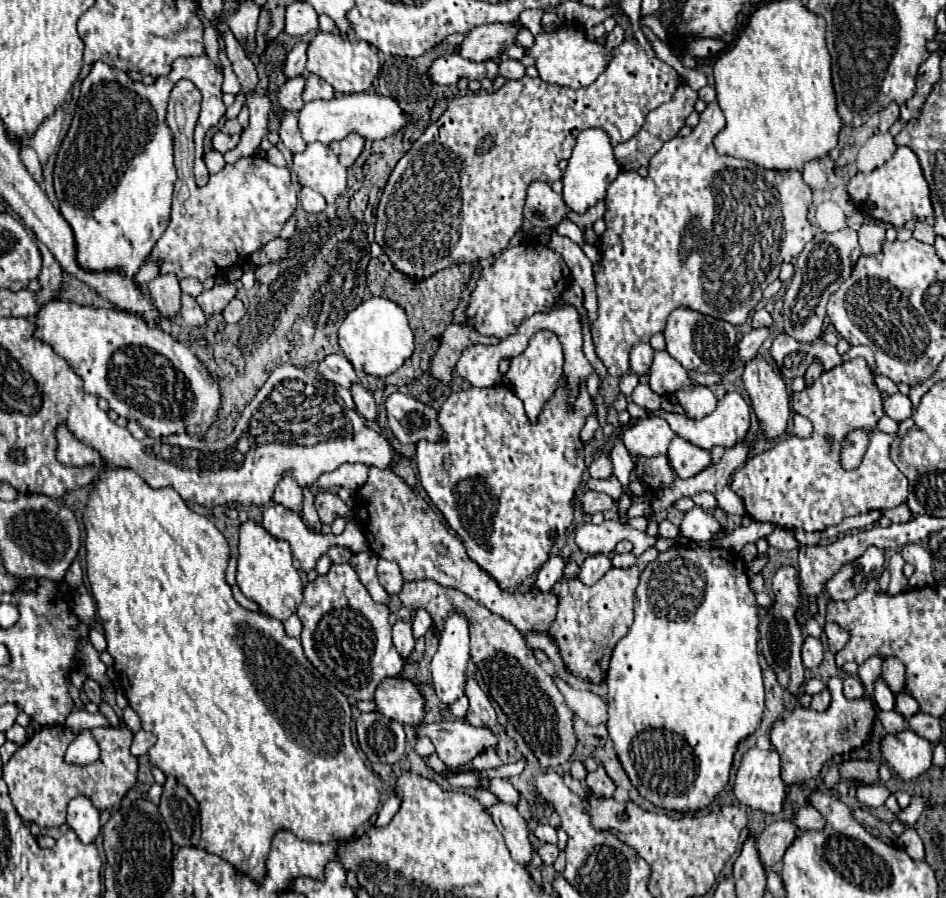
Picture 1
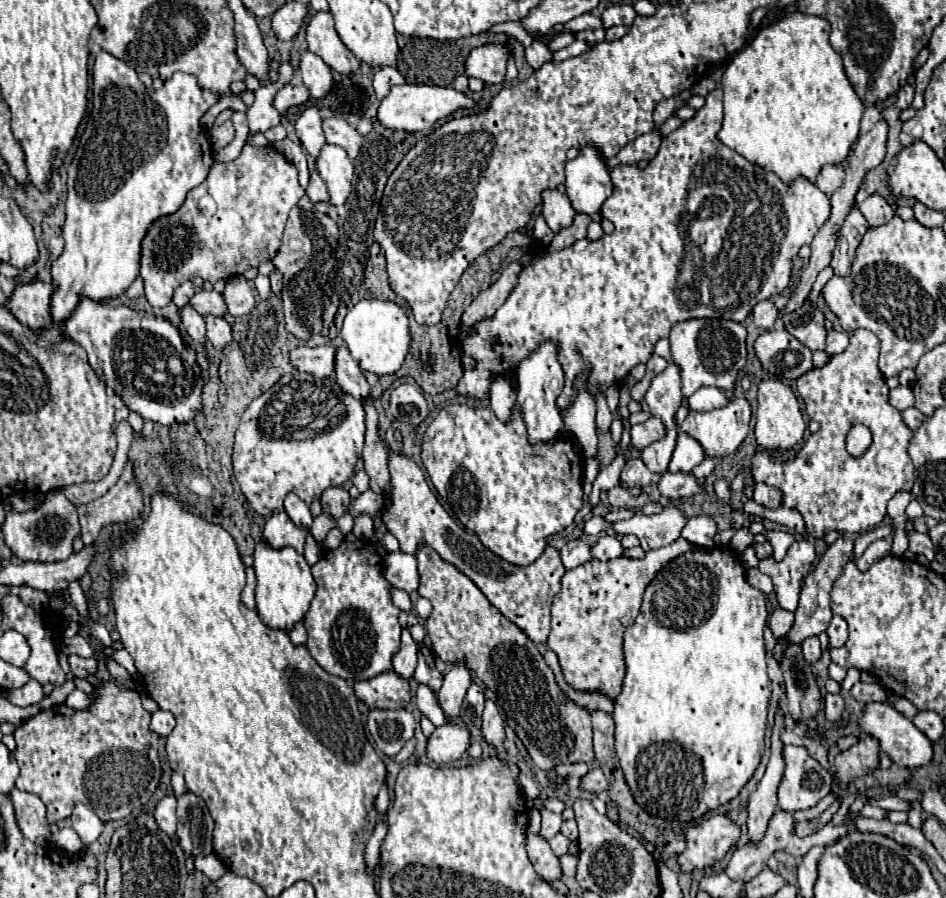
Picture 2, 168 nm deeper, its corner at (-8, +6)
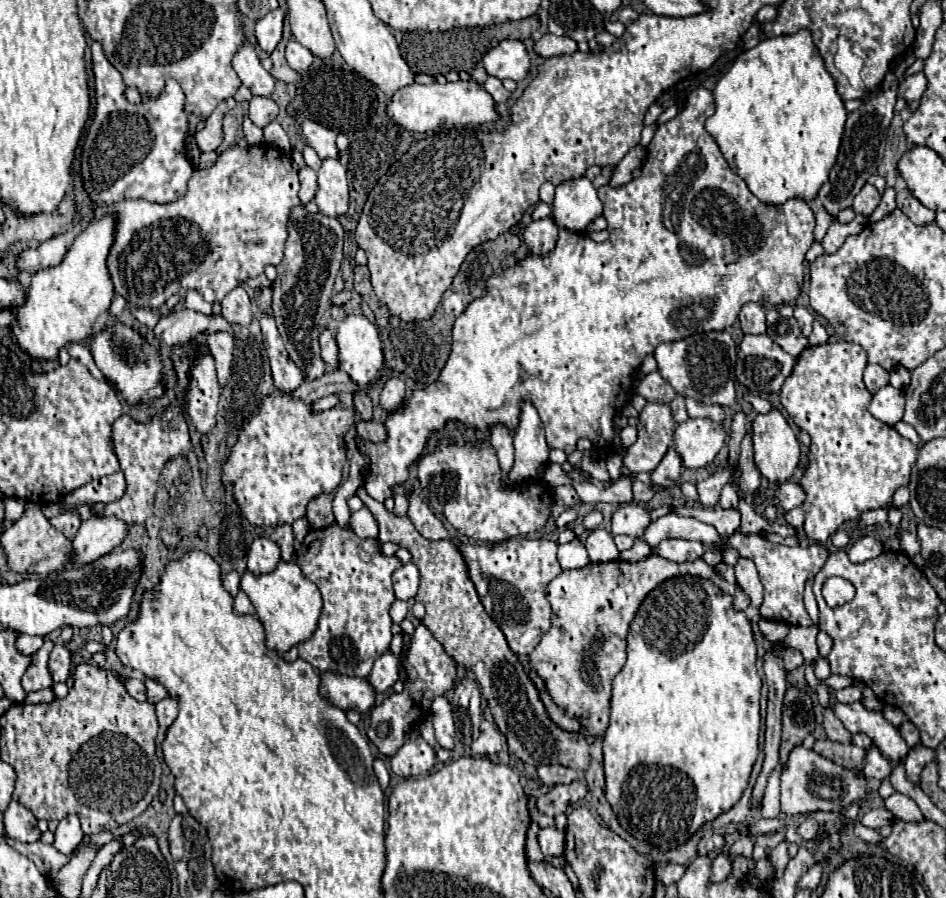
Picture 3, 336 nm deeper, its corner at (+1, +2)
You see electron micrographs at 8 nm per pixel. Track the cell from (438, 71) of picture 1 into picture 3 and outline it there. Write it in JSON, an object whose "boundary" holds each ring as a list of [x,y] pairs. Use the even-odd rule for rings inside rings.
{"boundary":[[[504,40],[480,62],[488,74],[498,76],[500,80],[512,78],[516,82],[524,80],[532,66],[532,56],[520,40]]]}

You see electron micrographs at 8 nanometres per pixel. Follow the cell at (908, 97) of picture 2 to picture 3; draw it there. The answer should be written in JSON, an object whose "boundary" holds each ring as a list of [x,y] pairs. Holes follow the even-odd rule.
{"boundary":[[[918,72],[918,74],[906,76],[902,80],[902,84],[900,84],[900,98],[904,98],[906,102],[920,100],[924,90],[926,90],[926,76],[924,76],[924,72]]]}

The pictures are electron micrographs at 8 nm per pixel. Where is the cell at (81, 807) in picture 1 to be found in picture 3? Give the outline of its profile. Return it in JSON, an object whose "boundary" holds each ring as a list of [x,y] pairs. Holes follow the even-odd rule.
{"boundary":[[[66,816],[58,822],[52,846],[62,854],[70,854],[82,842],[82,838],[84,838],[84,832],[80,828],[80,820],[76,816]]]}

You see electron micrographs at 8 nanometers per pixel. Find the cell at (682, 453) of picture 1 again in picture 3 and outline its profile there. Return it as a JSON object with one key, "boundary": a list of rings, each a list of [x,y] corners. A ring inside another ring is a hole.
{"boundary":[[[670,448],[666,452],[666,456],[662,458],[662,462],[654,468],[654,472],[650,474],[650,478],[652,478],[654,486],[666,490],[666,488],[670,488],[670,486],[674,486],[678,482],[680,472],[682,472],[682,460],[676,454],[676,450]]]}

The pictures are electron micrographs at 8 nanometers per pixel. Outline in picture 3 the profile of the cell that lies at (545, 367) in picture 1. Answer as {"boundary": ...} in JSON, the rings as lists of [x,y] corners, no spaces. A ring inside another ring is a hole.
{"boundary":[[[528,402],[522,404],[520,424],[514,434],[514,448],[516,460],[510,470],[512,486],[520,486],[522,482],[536,482],[538,468],[548,460],[548,444],[538,412]]]}

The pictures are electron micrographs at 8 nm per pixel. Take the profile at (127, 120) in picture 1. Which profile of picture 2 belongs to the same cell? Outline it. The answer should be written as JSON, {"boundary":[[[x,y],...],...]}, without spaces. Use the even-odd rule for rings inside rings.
{"boundary":[[[99,52],[97,58],[95,58],[95,64],[93,64],[93,110],[87,118],[87,124],[85,124],[85,130],[83,130],[83,136],[79,138],[79,146],[75,150],[75,156],[71,160],[71,164],[67,166],[67,220],[65,220],[65,226],[63,226],[63,238],[65,238],[65,252],[53,262],[51,266],[51,276],[53,276],[53,282],[57,284],[57,290],[53,294],[53,300],[51,300],[51,314],[57,322],[63,322],[71,312],[73,308],[77,306],[79,302],[79,296],[87,296],[91,300],[105,300],[105,298],[115,298],[119,296],[121,292],[125,292],[133,280],[139,276],[139,262],[141,262],[141,244],[143,244],[143,238],[145,234],[149,232],[149,228],[153,226],[153,222],[157,218],[163,218],[163,216],[169,216],[169,214],[175,214],[181,204],[185,202],[185,196],[191,188],[199,186],[211,166],[213,166],[213,150],[211,150],[211,144],[207,140],[207,134],[205,130],[201,128],[199,120],[201,116],[221,100],[221,94],[219,92],[213,92],[213,90],[207,90],[207,88],[201,88],[197,78],[193,74],[185,74],[185,72],[175,72],[169,80],[165,80],[165,84],[159,88],[159,90],[153,90],[153,88],[145,88],[145,84],[139,80],[137,72],[127,66],[123,60],[111,56],[109,52]]]}

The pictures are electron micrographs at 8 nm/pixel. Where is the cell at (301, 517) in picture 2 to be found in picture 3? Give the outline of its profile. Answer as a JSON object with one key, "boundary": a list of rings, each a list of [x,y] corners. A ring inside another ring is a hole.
{"boundary":[[[282,524],[278,526],[272,536],[270,536],[272,542],[276,542],[280,546],[280,552],[282,552],[282,560],[284,562],[290,562],[292,554],[294,554],[294,536],[292,536],[292,526],[290,524]]]}

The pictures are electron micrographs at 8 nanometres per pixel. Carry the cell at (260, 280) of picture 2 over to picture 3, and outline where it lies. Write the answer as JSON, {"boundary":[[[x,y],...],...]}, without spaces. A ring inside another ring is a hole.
{"boundary":[[[262,314],[260,326],[262,326],[262,338],[264,338],[262,342],[264,342],[264,348],[266,348],[270,366],[272,366],[274,386],[280,392],[290,392],[290,390],[298,388],[304,380],[304,374],[300,372],[300,368],[296,368],[296,364],[292,364],[292,360],[290,360],[290,356],[282,344],[280,332],[274,324],[274,318]]]}

